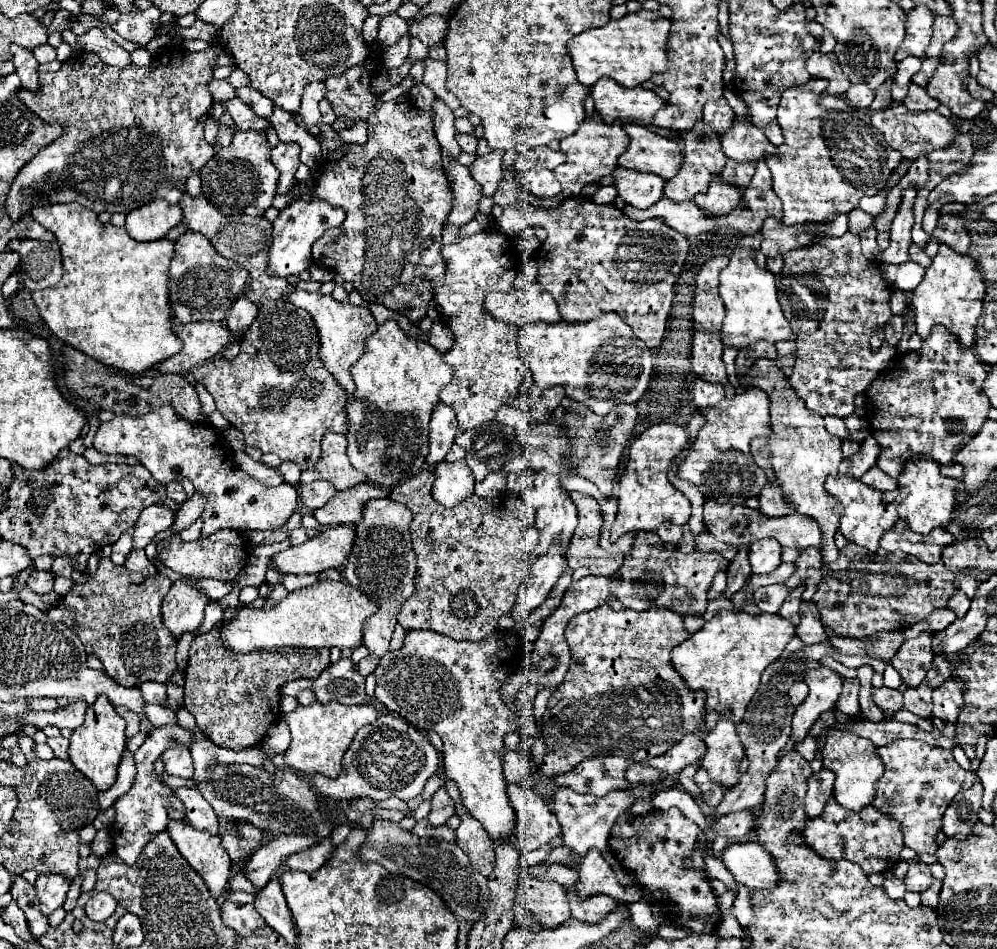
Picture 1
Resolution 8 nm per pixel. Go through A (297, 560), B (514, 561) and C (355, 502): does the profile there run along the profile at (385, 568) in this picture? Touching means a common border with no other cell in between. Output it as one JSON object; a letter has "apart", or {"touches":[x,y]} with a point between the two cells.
{"A":{"touches":[352,545]},"B":{"touches":[413,549]},"C":{"touches":[366,504]}}

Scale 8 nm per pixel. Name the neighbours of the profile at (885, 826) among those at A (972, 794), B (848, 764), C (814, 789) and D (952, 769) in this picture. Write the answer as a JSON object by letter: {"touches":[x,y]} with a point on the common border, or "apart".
{"A":"apart","B":{"touches":[849,808]},"C":{"touches":[823,808]},"D":{"touches":[893,819]}}

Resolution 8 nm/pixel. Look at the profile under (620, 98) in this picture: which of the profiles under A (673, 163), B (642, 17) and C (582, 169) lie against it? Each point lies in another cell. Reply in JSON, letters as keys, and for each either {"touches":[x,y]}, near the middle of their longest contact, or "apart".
{"A":{"touches":[637,122]},"B":{"touches":[622,84]},"C":{"touches":[612,123]}}

